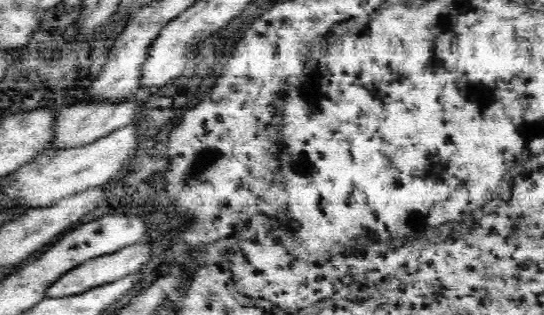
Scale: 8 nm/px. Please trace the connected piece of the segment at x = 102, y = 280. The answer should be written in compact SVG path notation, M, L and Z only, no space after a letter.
M138 243L138 245L130 245L130 247L122 249L122 251L106 254L105 256L82 262L78 267L71 269L54 281L45 291L45 295L48 298L73 296L74 294L92 289L92 287L112 283L112 281L122 279L122 277L126 277L126 275L130 275L130 273L140 271L140 269L148 263L150 255L152 255L150 245Z

